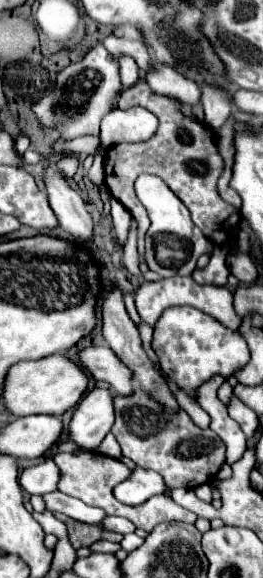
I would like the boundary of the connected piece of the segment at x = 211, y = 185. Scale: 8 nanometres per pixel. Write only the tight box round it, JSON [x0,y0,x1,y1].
[105,81,241,258]

